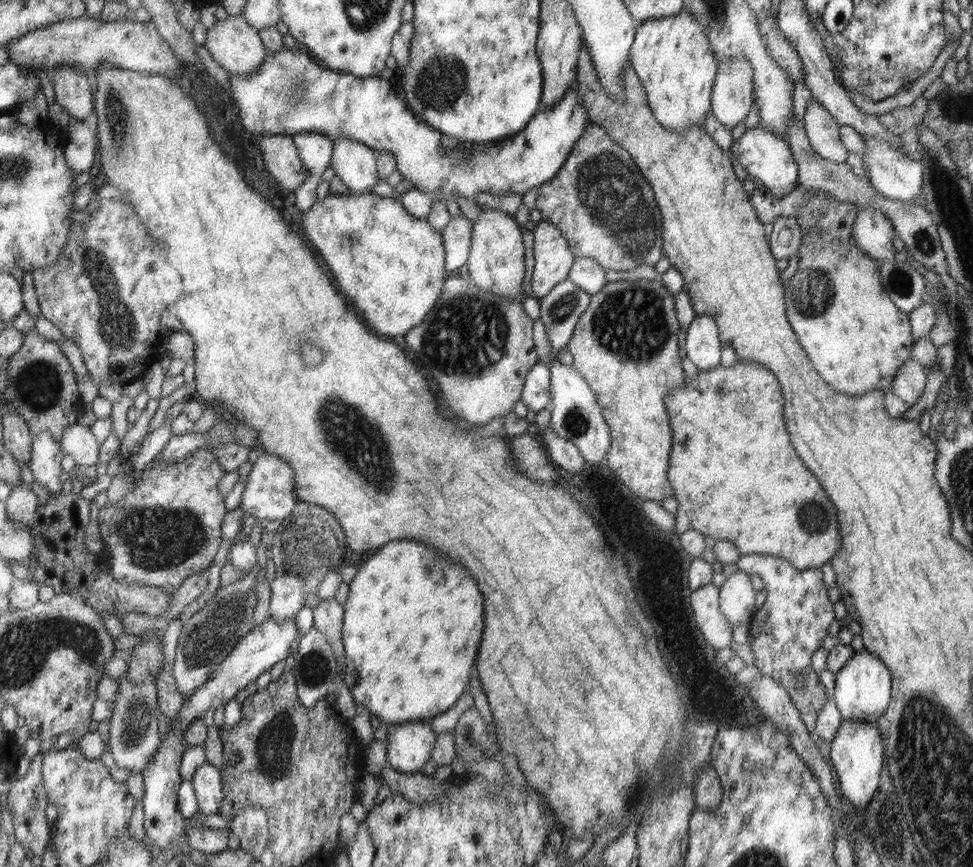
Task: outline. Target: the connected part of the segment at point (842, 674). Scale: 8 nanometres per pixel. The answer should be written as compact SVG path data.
M869 650L854 651L852 658L835 674L834 701L843 719L876 723L884 715L893 698L893 671Z

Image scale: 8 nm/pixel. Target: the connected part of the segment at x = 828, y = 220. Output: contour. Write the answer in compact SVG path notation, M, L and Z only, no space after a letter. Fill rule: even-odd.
M813 191L808 195L810 200L806 206L800 208L796 220L800 225L801 235L812 229L812 233L822 233L822 240L814 246L801 242L800 248L790 256L788 266L782 271L790 326L809 360L820 372L821 378L835 391L865 396L874 390L891 389L898 368L911 359L915 344L909 314L902 311L890 298L881 278L881 268L855 242L853 228L859 208L849 202L840 202L823 191Z

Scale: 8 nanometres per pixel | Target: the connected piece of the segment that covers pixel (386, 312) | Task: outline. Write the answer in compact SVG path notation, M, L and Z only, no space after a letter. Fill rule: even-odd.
M329 193L323 200L316 198L312 208L302 211L302 226L306 238L324 256L330 270L334 270L342 292L350 296L356 309L365 314L366 322L374 327L375 333L401 339L420 325L434 302L445 292L445 242L441 231L434 230L426 219L410 214L397 199L383 198L374 193L346 196Z

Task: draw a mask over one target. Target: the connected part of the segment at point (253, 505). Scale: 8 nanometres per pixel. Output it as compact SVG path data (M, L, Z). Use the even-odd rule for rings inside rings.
M262 453L252 465L240 504L246 515L264 523L270 520L286 520L293 516L299 502L295 493L296 474L293 468L285 459L268 453Z

